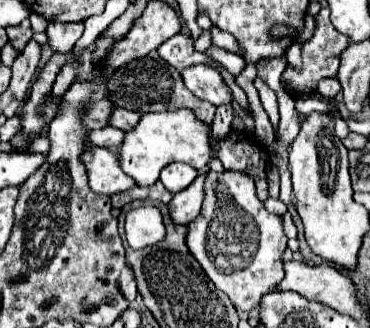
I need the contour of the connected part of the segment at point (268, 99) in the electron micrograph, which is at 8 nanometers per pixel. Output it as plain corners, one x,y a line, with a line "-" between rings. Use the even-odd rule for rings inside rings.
260,78
254,80
254,86
256,86
258,94
260,94
260,100
262,100
264,110
268,112
268,116
270,116
274,128
276,128
276,124
278,124
278,102
276,102
276,94
274,94
274,90
268,88
266,82
260,80

